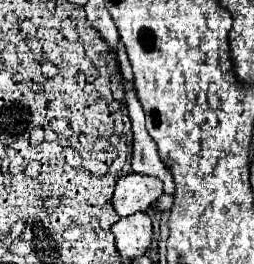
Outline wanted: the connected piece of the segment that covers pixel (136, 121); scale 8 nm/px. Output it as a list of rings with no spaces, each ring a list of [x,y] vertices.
[[[124,82],[128,106],[130,106],[130,120],[132,120],[132,130],[134,130],[134,158],[132,158],[132,170],[138,174],[150,174],[156,176],[164,182],[164,192],[174,194],[174,178],[170,170],[162,164],[158,156],[156,142],[150,138],[146,124],[144,124],[144,112],[142,106],[128,82]]]

